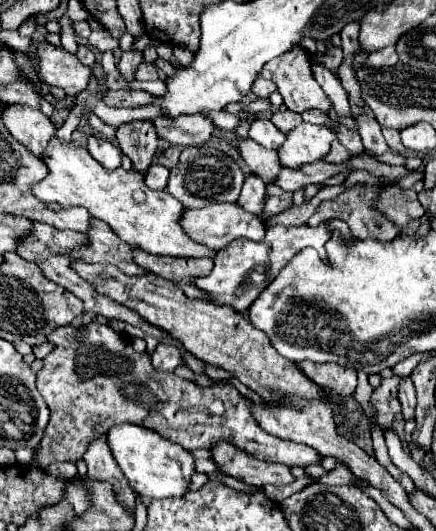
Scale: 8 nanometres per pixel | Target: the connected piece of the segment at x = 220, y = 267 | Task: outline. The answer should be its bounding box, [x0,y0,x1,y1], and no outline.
[196,223,332,311]

